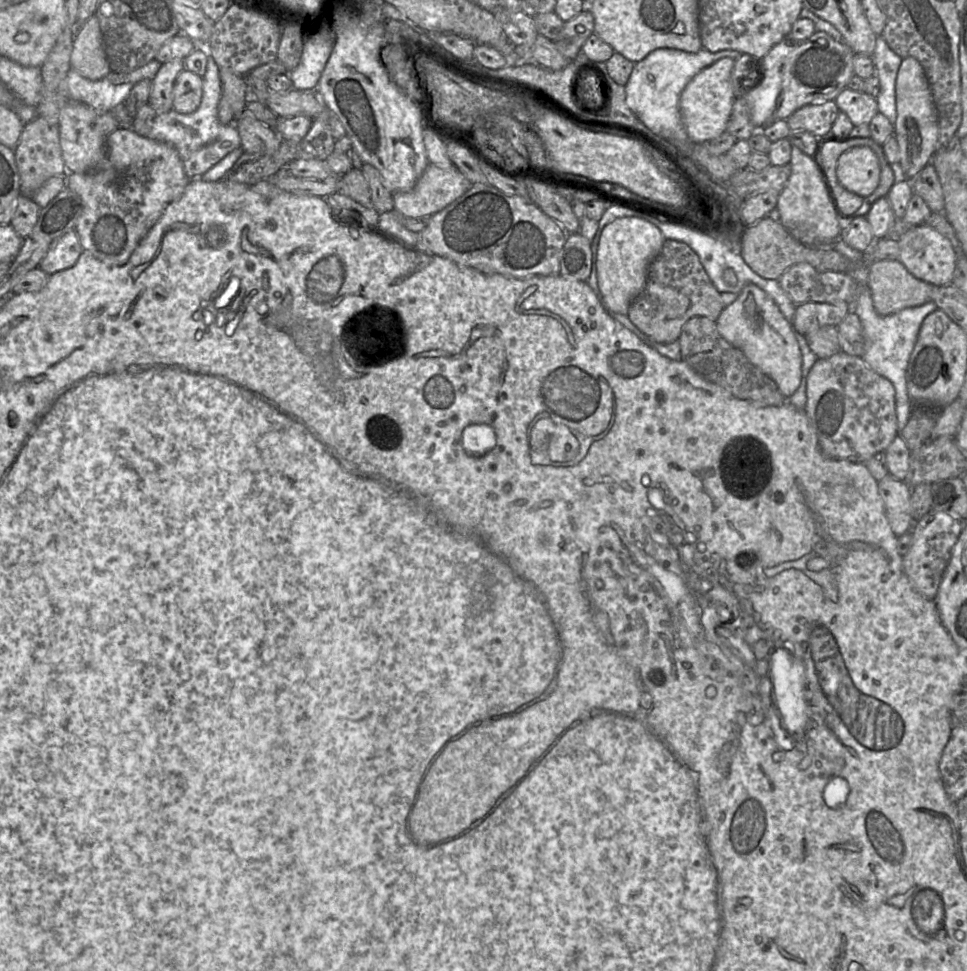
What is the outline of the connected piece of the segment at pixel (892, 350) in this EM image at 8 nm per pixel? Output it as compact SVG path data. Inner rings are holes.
M840 237L832 243L832 247L853 263L857 264L848 273L859 285L858 296L853 303L852 310L858 315L865 338L865 352L861 357L865 363L877 374L888 379L895 389L895 407L897 416L898 434L906 426L911 412L913 402L908 395L906 371L910 355L914 349L917 337L925 317L938 307L933 301L923 305L902 309L896 313L881 316L874 307L871 291L868 286L868 264L864 261L863 252L853 249L847 245Z

